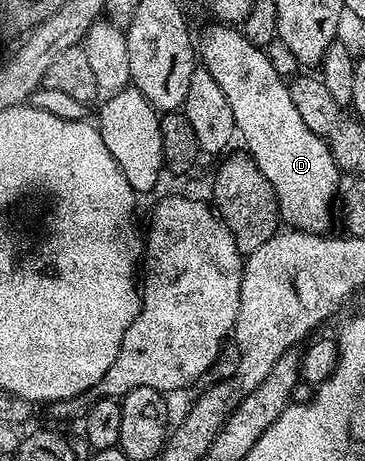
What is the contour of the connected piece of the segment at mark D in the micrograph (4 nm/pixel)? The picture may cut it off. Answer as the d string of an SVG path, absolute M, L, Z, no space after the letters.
M210 23L210 28L199 36L199 64L219 82L219 90L223 90L227 102L231 105L231 114L237 123L237 132L245 139L244 147L248 155L263 170L267 182L277 195L277 211L280 219L285 220L290 229L298 232L315 232L325 234L330 231L329 211L333 208L333 195L337 192L337 176L339 169L331 154L328 143L320 136L311 134L303 122L303 114L295 110L295 102L291 102L288 83L275 72L264 48L256 48L246 38L244 31L228 24Z

